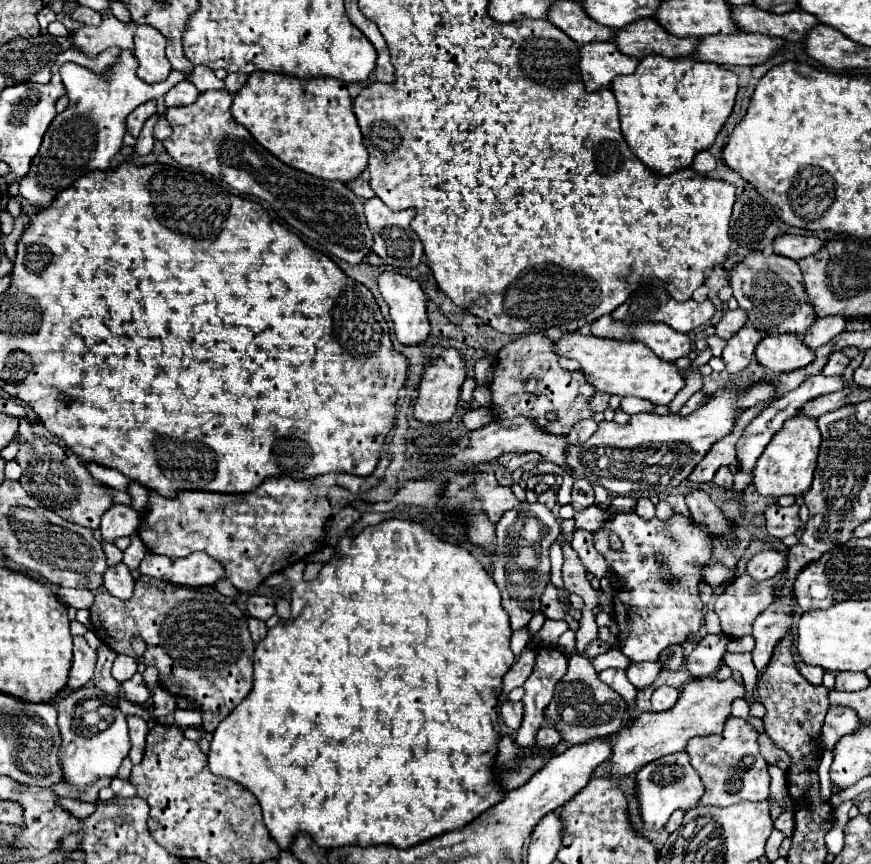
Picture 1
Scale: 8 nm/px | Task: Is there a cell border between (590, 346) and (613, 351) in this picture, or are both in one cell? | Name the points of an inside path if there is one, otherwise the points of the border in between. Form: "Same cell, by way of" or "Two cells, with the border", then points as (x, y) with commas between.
Same cell, by way of (602, 349)

